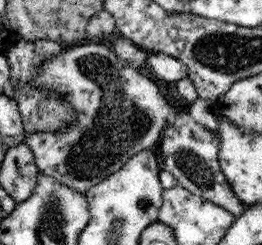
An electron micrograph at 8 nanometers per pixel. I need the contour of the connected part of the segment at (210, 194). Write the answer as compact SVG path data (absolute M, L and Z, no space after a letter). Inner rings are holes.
M178 113L174 120L161 128L161 133L155 148L159 166L175 177L175 182L181 188L200 196L235 218L239 217L246 207L239 201L237 195L231 191L229 181L221 173L218 165L218 130L209 132L203 126L199 126L187 113Z

